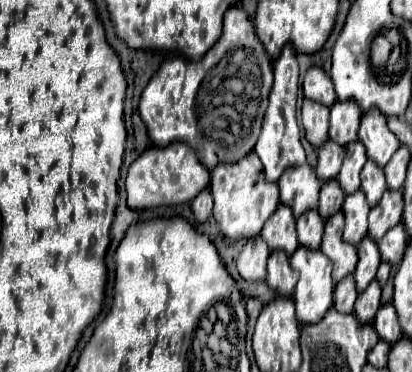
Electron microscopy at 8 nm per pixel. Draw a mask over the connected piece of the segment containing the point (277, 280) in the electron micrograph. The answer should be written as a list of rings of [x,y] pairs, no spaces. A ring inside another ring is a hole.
[[[273,251],[267,263],[267,285],[281,297],[291,297],[297,285],[297,271],[291,269],[289,257],[283,251]]]

